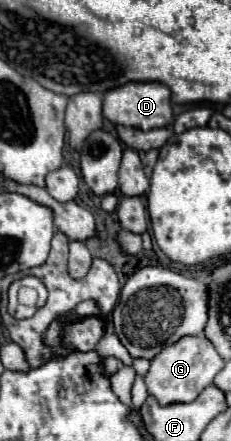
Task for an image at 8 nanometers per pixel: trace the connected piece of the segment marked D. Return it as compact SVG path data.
M147 81L147 83L127 83L115 89L105 91L103 95L103 117L109 119L113 125L135 127L141 131L151 131L157 127L167 127L173 121L171 111L171 93L163 83Z

